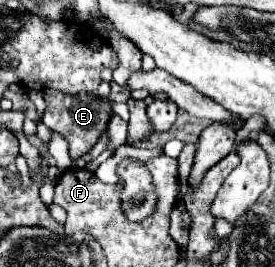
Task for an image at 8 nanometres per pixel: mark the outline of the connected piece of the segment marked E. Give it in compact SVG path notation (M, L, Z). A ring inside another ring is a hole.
M43 91L43 97L47 103L47 111L41 115L41 123L49 127L51 131L59 131L67 139L69 153L73 159L87 153L95 145L97 137L105 133L105 125L111 115L111 103L103 103L95 93L93 95L89 93L65 95L61 91Z

